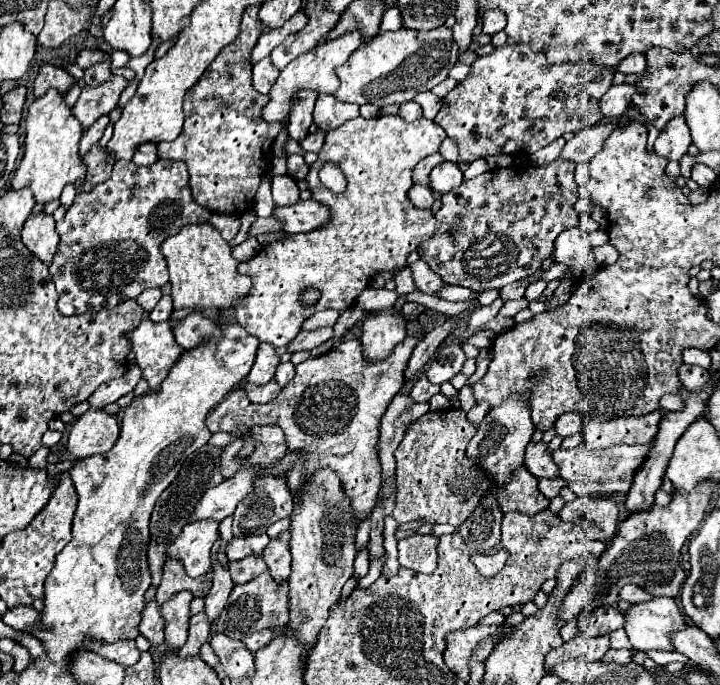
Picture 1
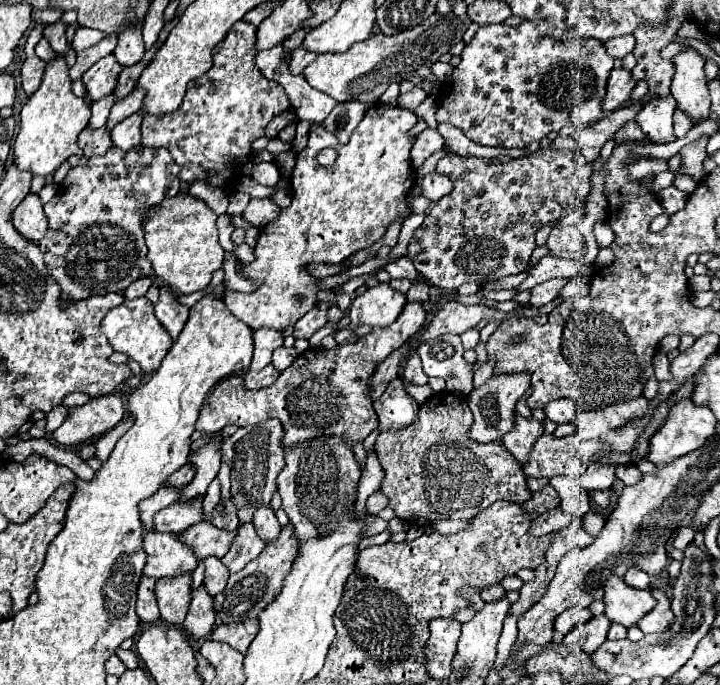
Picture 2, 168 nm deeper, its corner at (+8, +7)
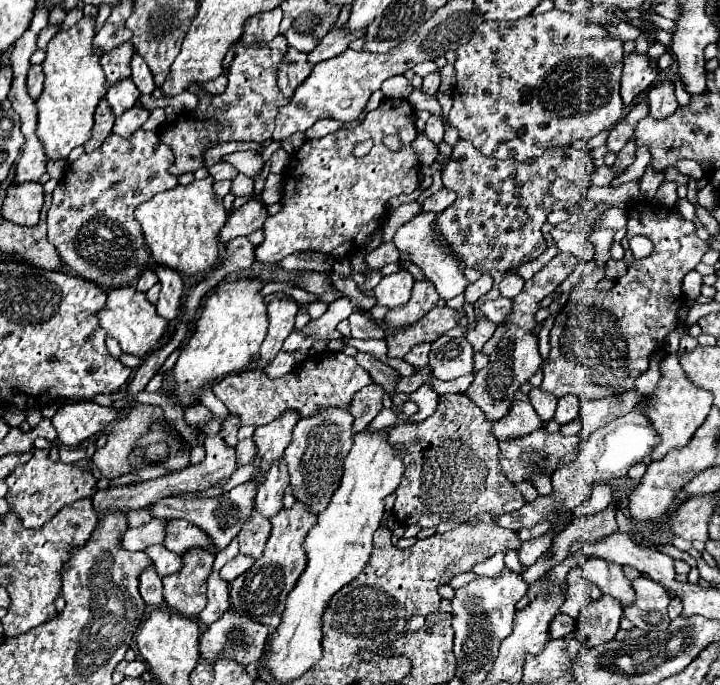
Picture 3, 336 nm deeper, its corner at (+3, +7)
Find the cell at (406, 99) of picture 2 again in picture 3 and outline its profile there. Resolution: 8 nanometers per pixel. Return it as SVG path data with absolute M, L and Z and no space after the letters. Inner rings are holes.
M429 73L425 79L423 79L423 85L421 85L421 91L427 93L427 95L435 95L437 89L441 85L441 79L439 79L439 73Z

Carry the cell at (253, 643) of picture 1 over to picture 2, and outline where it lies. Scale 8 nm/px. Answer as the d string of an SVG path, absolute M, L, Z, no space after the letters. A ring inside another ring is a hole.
M246 621L246 623L238 623L238 625L218 625L212 631L210 639L224 641L230 647L234 647L236 651L246 653L248 643L256 637L256 633L258 633L258 623L248 623Z

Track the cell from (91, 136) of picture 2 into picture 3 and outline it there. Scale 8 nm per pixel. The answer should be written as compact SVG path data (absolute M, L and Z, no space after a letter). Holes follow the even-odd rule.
M107 99L99 101L97 105L97 111L95 111L95 125L93 125L93 139L97 141L105 141L107 135L111 133L113 129L113 121L115 121L115 115L107 103Z

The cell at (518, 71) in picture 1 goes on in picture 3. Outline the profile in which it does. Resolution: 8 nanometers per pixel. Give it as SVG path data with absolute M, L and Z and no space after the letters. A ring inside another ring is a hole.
M551 9L547 13L531 13L517 21L485 21L473 33L469 43L457 47L457 59L453 63L457 85L453 91L453 107L449 111L449 123L459 131L461 139L467 139L479 149L485 157L493 159L517 159L527 163L529 159L537 159L551 147L569 147L573 141L589 141L605 129L611 129L623 117L623 101L619 95L619 77L621 77L621 61L623 61L623 41L613 39L603 25L585 23L579 15L565 13L559 9Z

